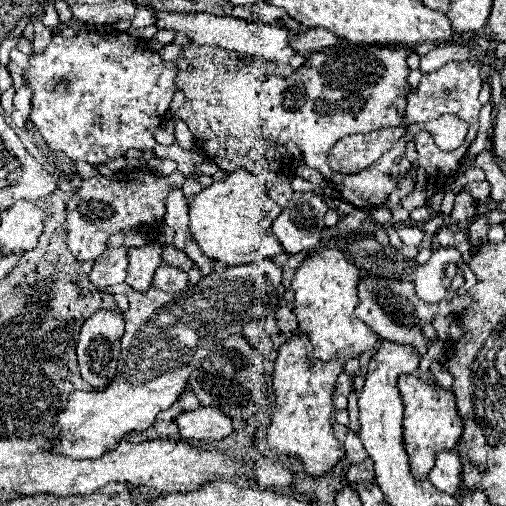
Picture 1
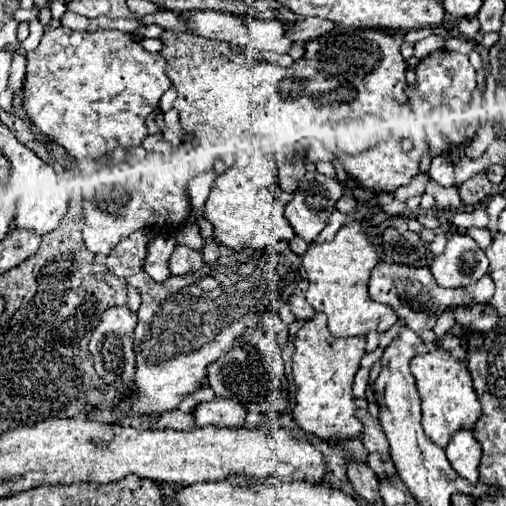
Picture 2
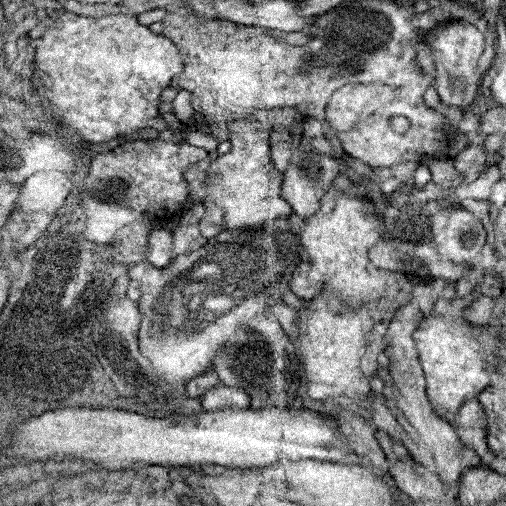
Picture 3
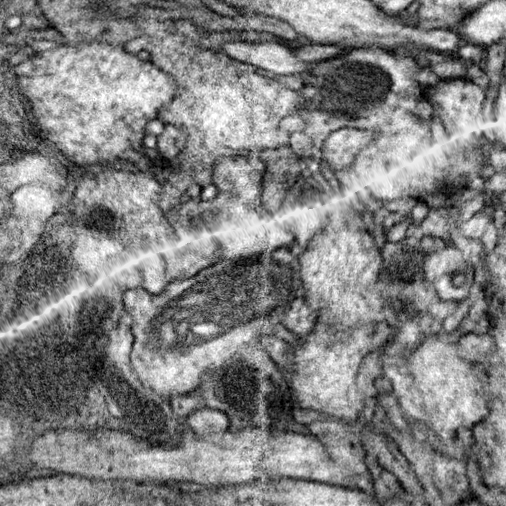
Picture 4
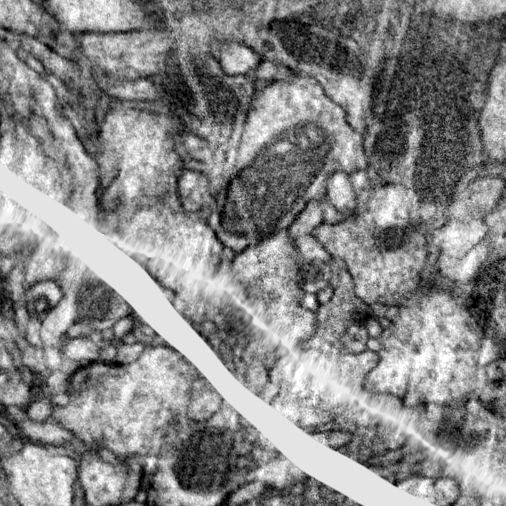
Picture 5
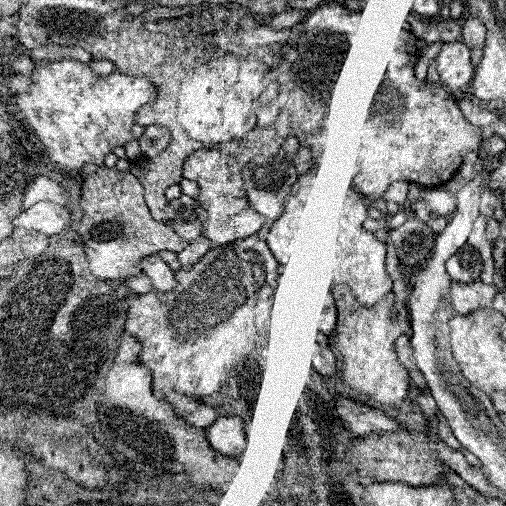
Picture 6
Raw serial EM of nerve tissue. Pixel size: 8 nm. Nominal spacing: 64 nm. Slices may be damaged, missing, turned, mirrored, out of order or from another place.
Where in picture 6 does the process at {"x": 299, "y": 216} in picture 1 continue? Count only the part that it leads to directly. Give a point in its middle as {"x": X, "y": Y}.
{"x": 269, "y": 180}

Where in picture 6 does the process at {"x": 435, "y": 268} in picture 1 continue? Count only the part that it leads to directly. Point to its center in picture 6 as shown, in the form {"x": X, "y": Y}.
{"x": 466, "y": 266}

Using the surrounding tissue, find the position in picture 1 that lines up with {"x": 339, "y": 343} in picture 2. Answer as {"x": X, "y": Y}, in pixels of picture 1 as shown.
{"x": 325, "y": 357}

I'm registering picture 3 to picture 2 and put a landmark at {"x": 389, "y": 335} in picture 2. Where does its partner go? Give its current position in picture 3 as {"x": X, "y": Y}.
{"x": 390, "y": 310}

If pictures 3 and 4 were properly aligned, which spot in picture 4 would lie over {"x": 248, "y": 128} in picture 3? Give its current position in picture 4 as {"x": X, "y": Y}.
{"x": 237, "y": 171}

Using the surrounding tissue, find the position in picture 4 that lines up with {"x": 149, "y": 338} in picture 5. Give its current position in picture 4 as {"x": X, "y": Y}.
{"x": 382, "y": 212}

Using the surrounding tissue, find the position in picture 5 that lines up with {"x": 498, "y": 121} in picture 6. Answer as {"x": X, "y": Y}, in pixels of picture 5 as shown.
{"x": 40, "y": 436}

